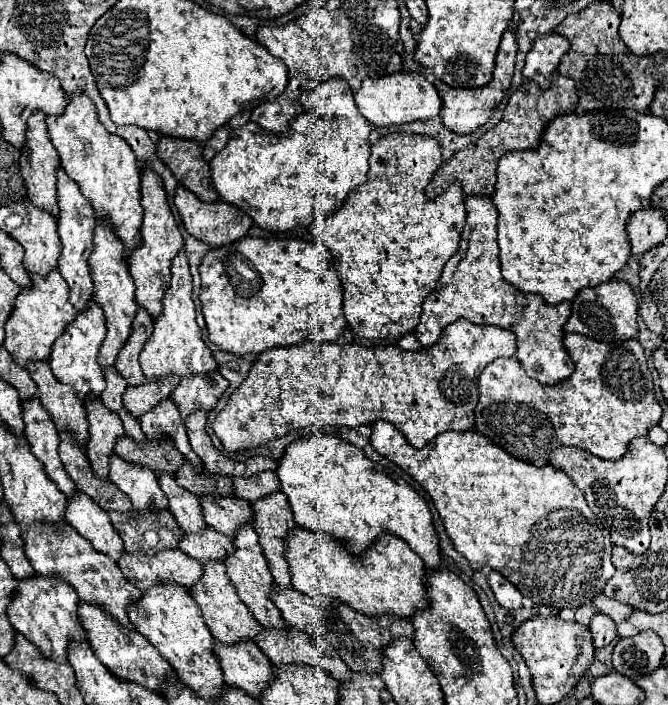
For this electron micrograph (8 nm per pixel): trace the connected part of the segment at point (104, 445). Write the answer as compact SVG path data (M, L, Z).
M101 400L87 402L87 420L89 420L89 444L87 456L93 468L93 474L101 480L107 478L107 462L115 454L115 442L123 436L123 422L115 412L109 412Z

